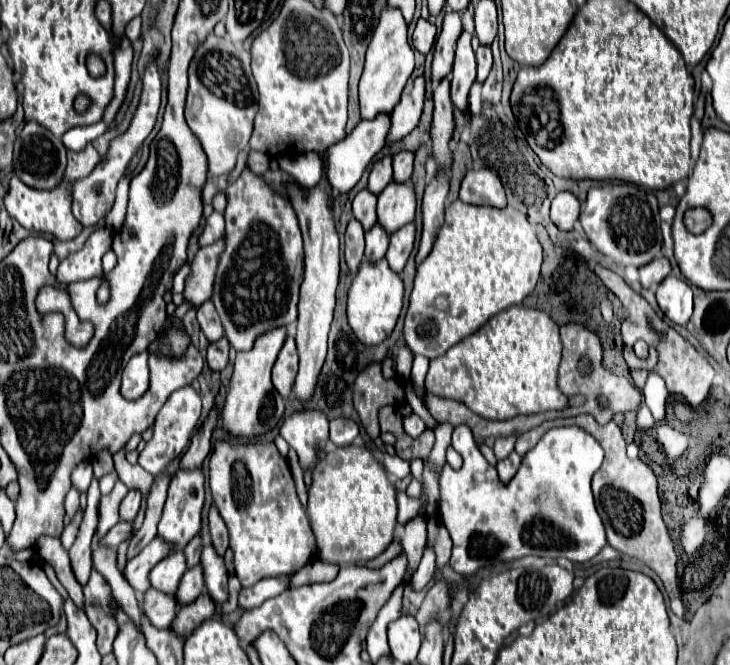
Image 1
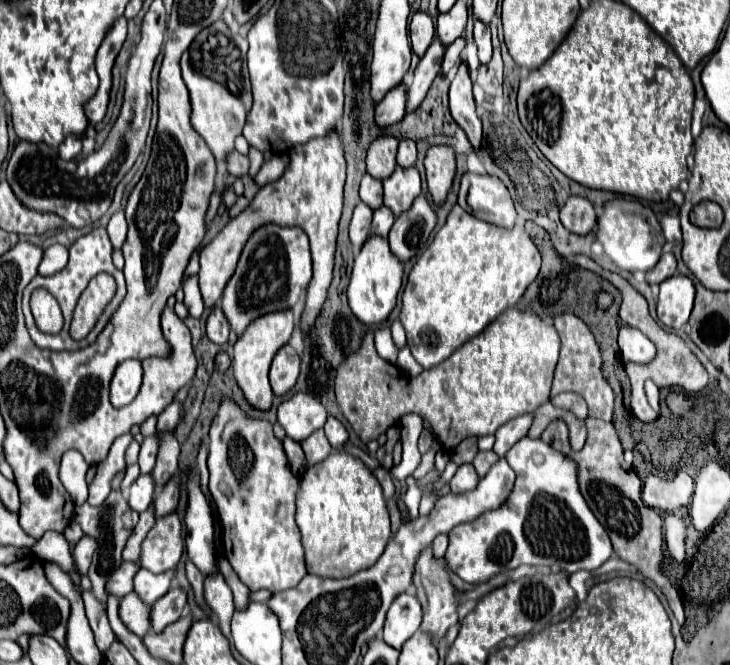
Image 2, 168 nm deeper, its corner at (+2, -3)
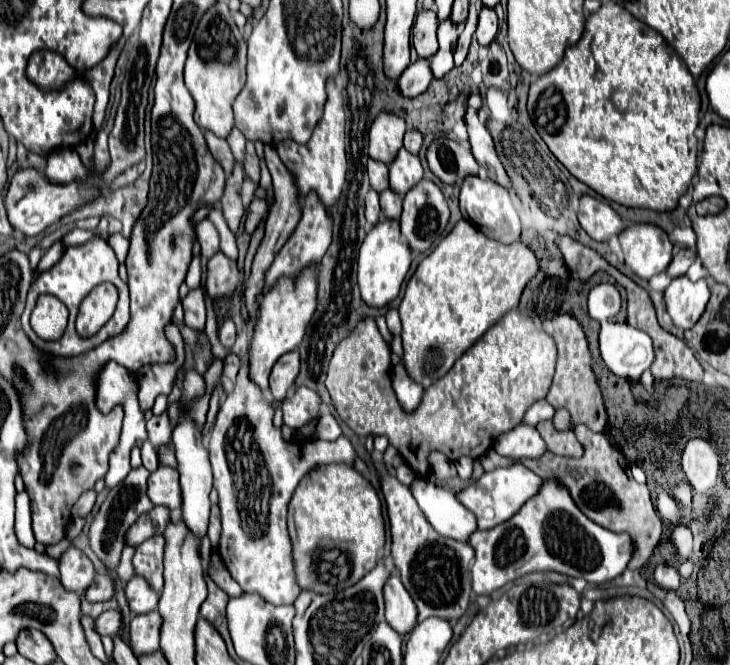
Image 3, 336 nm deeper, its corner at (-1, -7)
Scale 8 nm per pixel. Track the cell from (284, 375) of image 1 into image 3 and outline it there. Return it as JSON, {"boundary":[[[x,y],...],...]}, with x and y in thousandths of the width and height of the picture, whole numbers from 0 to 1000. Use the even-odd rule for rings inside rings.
{"boundary":[[[407,526],[393,529],[390,535],[385,535],[377,544],[377,550],[371,556],[371,565],[368,565],[374,602],[379,602],[379,605],[388,605],[390,602],[390,595],[401,583],[401,574],[407,568],[407,559],[410,559],[410,535],[407,535]]]}

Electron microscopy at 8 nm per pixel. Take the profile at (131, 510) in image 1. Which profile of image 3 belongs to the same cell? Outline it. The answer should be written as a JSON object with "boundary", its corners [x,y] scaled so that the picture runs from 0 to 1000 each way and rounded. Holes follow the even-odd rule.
{"boundary":[[[218,701],[212,710],[207,710],[201,740],[212,761],[226,761],[232,767],[248,764],[248,731],[242,704]]]}

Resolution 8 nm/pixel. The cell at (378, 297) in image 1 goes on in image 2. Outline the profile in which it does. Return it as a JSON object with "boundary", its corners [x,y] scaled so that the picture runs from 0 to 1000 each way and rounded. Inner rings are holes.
{"boundary":[[[518,355],[504,358],[504,364],[496,370],[496,379],[490,379],[485,391],[485,406],[477,427],[477,457],[490,484],[501,490],[515,490],[526,484],[534,469],[542,463],[542,445],[551,430],[551,397],[540,391],[532,361],[518,361]]]}

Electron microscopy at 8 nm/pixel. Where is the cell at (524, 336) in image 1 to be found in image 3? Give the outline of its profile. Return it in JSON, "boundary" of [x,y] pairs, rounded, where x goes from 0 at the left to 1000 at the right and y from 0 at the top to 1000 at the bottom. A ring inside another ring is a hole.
{"boundary":[[[697,466],[675,493],[670,493],[626,544],[623,544],[623,550],[604,568],[604,571],[599,571],[599,577],[593,577],[593,580],[588,580],[585,586],[582,586],[582,592],[579,592],[579,602],[577,602],[577,608],[574,608],[574,614],[568,617],[568,620],[563,620],[563,623],[555,623],[549,614],[547,614],[547,605],[544,605],[544,598],[541,598],[541,592],[538,592],[538,583],[536,583],[536,565],[533,565],[533,532],[536,532],[536,526],[533,526],[533,520],[530,520],[530,514],[525,511],[525,505],[522,505],[522,499],[516,496],[516,487],[514,487],[514,481],[511,478],[497,478],[495,481],[495,487],[489,487],[486,493],[484,493],[484,499],[478,499],[478,505],[473,508],[473,511],[467,511],[464,517],[462,517],[462,523],[459,523],[459,529],[456,529],[456,538],[453,538],[453,544],[451,544],[451,559],[448,559],[448,586],[451,586],[451,592],[453,592],[453,602],[456,602],[456,611],[459,611],[459,617],[464,620],[464,626],[467,626],[467,632],[489,653],[489,656],[503,656],[503,653],[525,653],[525,656],[530,656],[533,659],[533,668],[536,671],[541,671],[547,680],[549,680],[549,686],[552,686],[552,692],[560,698],[560,704],[568,710],[568,716],[571,719],[585,719],[588,716],[588,710],[590,710],[590,698],[588,698],[588,680],[593,680],[593,677],[599,677],[599,680],[607,680],[618,695],[626,695],[632,686],[645,686],[645,689],[656,689],[656,686],[662,686],[673,671],[675,671],[675,662],[686,653],[686,650],[695,650],[697,644],[703,644],[703,641],[708,641],[714,632],[716,632],[716,623],[719,623],[719,617],[730,608],[730,605],[736,605],[736,602],[741,602],[741,598],[747,598],[749,595],[749,589],[752,589],[752,580],[755,580],[755,568],[758,568],[758,559],[760,559],[760,538],[763,538],[763,523],[760,523],[760,517],[758,517],[758,508],[752,505],[752,502],[747,502],[744,496],[738,496],[738,493],[733,493],[733,487],[730,487],[730,481],[725,478],[725,475],[719,475],[719,472],[714,472],[711,466]]]}

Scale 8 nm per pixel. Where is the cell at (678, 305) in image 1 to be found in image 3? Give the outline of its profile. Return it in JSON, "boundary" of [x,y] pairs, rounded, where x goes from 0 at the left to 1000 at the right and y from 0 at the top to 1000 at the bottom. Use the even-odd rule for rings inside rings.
{"boundary":[[[941,415],[922,418],[922,424],[911,436],[914,469],[922,487],[930,493],[949,493],[952,484],[966,469],[971,445],[974,445],[974,436],[966,418],[955,424],[947,424]]]}

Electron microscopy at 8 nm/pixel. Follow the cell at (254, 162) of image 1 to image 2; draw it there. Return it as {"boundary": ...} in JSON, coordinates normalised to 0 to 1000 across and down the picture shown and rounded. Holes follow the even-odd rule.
{"boundary":[[[318,229],[318,232],[315,232],[315,241],[312,241],[312,259],[315,259],[318,265],[323,265],[323,268],[332,268],[332,265],[340,262],[340,256],[342,256],[342,241],[340,241],[340,235],[332,235],[332,232],[326,232],[326,229]]]}

